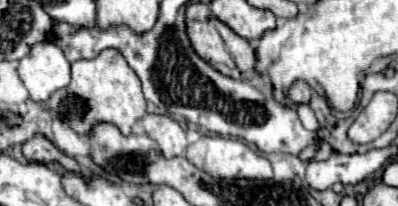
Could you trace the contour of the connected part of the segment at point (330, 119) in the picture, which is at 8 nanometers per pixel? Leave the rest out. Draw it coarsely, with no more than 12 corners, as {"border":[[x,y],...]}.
{"border":[[319,94],[311,96],[311,110],[319,120],[319,138],[335,152],[357,150],[347,138],[353,118],[335,118]]}

